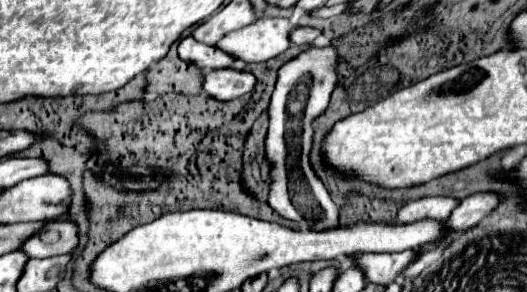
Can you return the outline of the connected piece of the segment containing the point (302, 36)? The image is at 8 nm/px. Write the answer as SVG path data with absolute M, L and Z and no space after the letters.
M295 28L295 30L291 30L289 32L289 40L293 42L293 44L311 44L317 36L319 36L321 32L319 30L313 30L313 28Z

